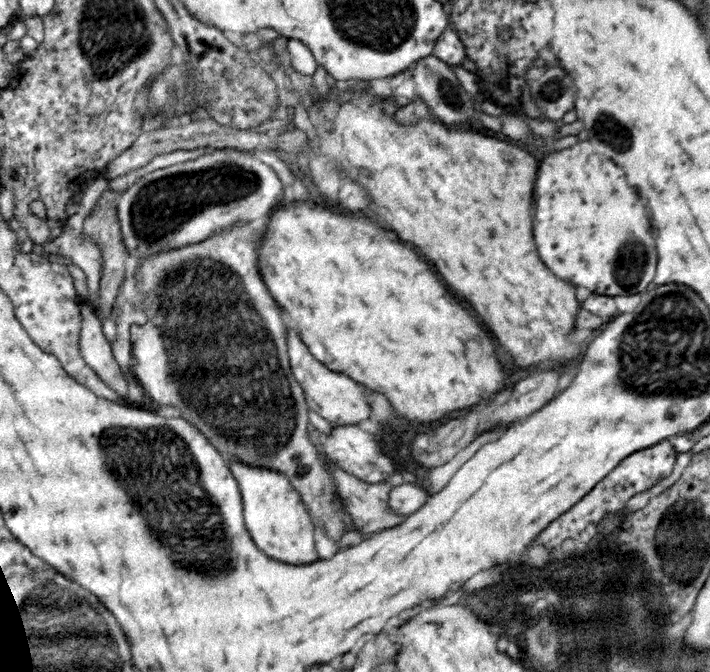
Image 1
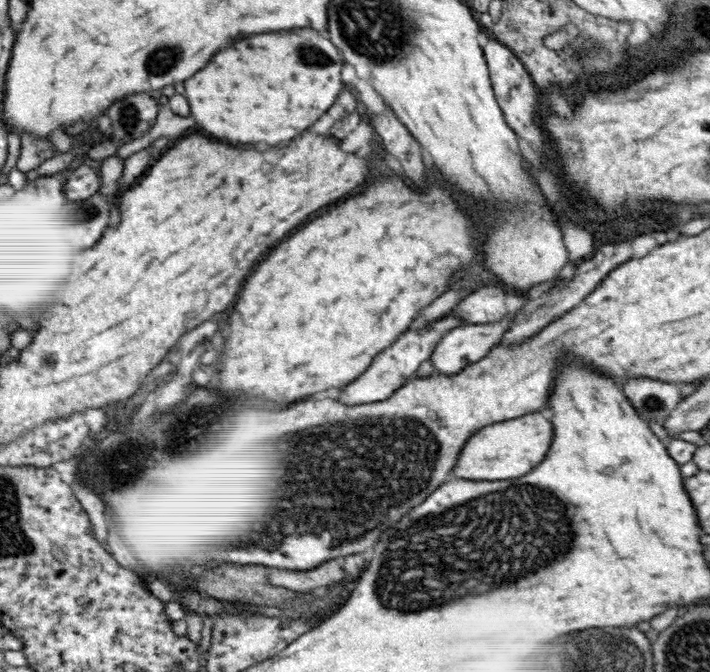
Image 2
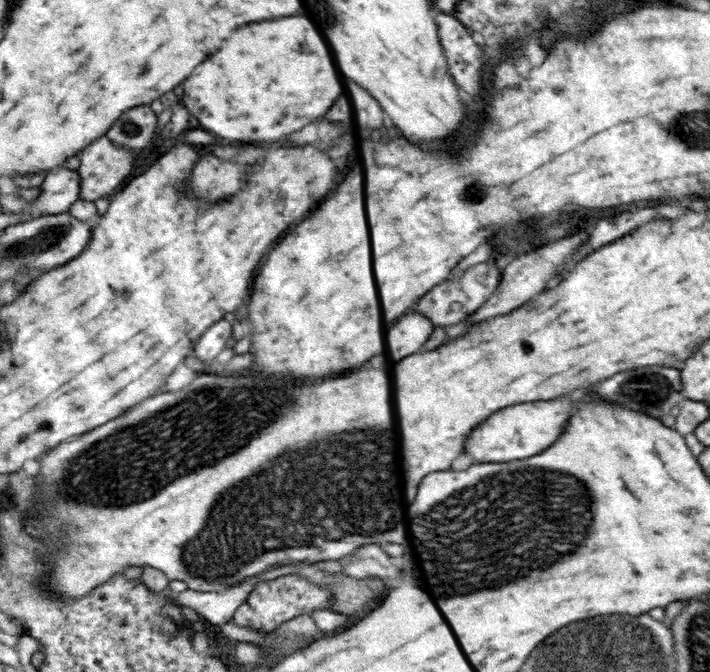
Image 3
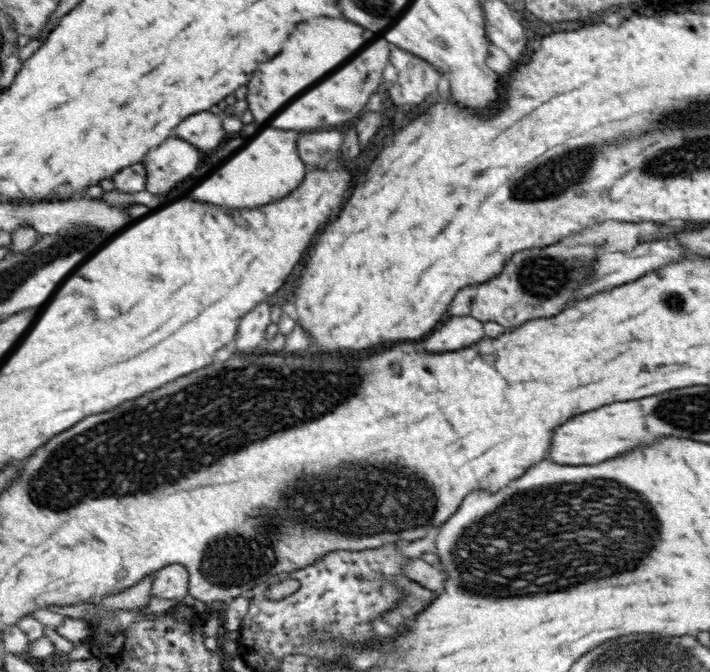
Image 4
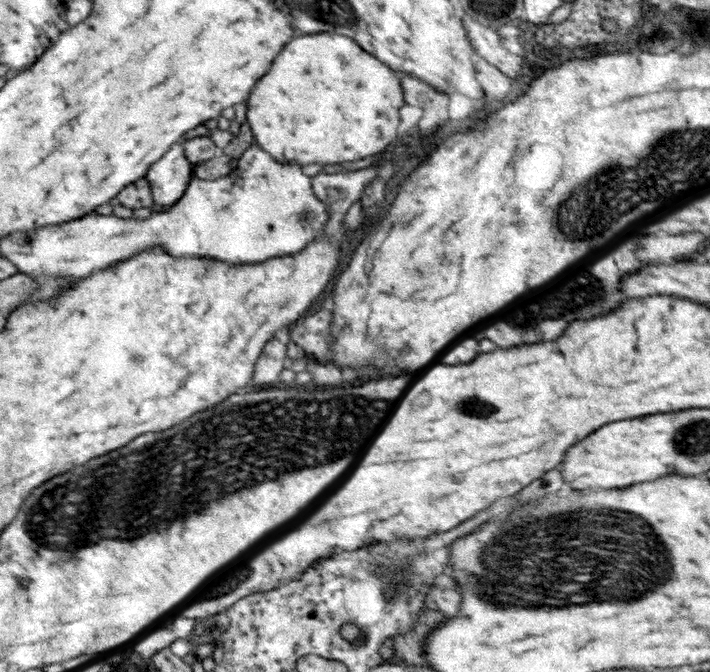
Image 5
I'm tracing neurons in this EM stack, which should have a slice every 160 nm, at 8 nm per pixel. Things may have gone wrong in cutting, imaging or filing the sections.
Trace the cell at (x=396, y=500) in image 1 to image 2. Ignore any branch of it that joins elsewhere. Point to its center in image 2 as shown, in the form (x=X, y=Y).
(x=487, y=306)

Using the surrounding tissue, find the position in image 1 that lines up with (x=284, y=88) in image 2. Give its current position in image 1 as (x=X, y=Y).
(x=595, y=249)

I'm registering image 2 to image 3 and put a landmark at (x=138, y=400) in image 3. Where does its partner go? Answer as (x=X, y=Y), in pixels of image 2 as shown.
(x=129, y=397)

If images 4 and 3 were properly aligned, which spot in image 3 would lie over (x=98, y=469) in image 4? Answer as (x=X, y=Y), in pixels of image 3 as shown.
(x=78, y=489)

